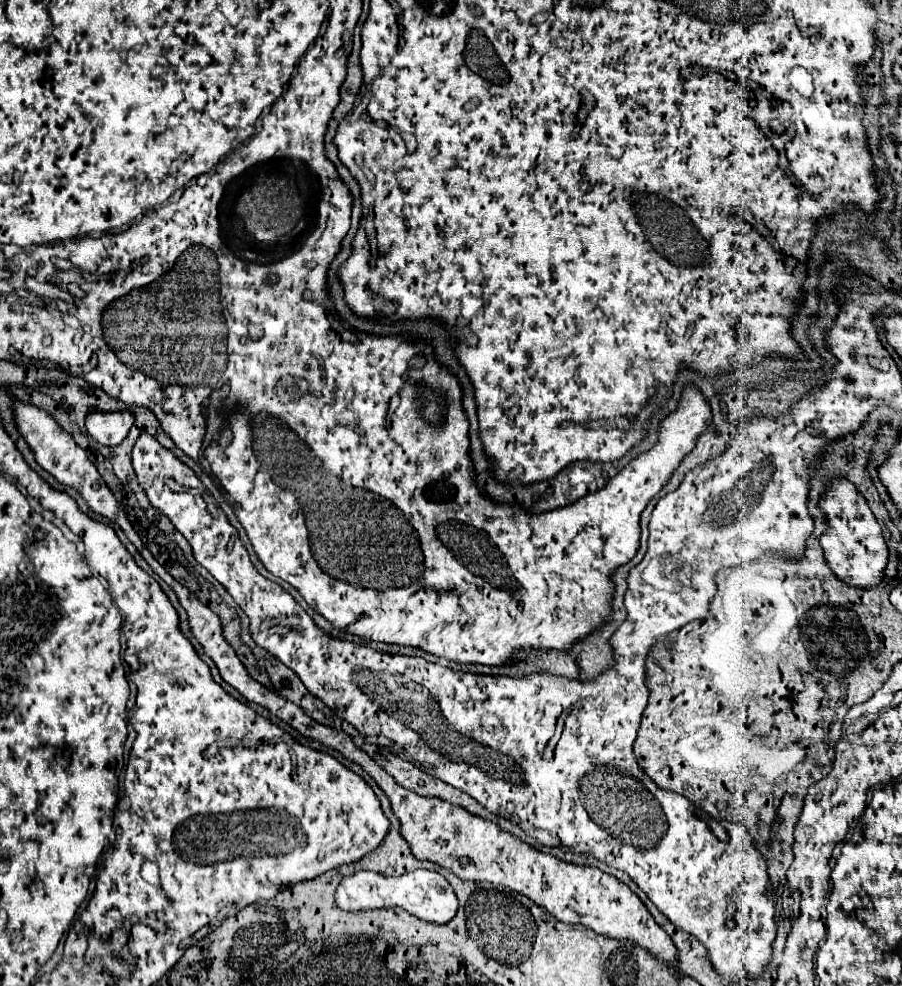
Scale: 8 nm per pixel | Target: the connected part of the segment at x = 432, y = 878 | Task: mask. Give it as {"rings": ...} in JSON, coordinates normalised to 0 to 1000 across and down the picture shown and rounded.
{"rings":[[[463,881],[443,889],[424,889],[410,883],[397,883],[377,894],[373,902],[373,918],[381,924],[446,920],[463,932],[477,936],[497,936],[508,924],[508,910],[490,885]]]}

